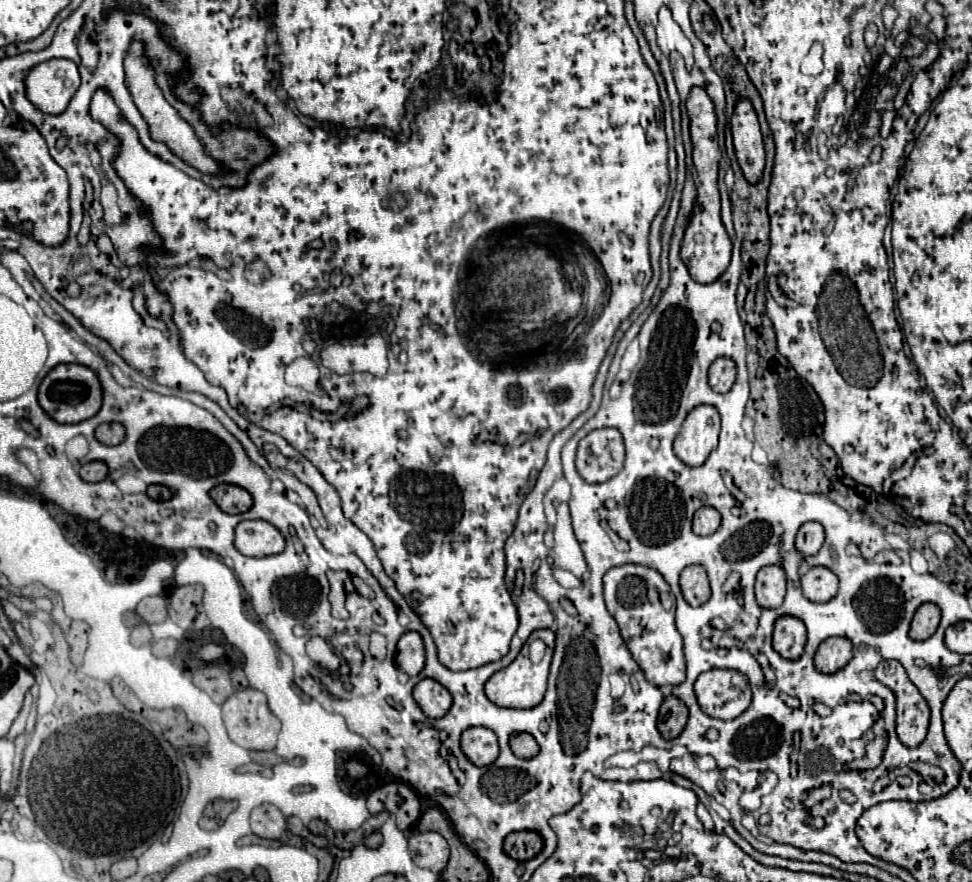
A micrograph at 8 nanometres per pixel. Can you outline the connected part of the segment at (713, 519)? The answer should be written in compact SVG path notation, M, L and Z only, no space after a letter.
M701 508L695 512L695 518L693 518L693 532L699 534L699 536L709 536L713 534L717 528L721 526L721 514L715 510L715 508Z

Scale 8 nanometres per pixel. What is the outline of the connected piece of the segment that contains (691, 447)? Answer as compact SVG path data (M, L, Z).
M715 406L693 408L673 444L673 450L687 466L701 466L719 438L719 412Z

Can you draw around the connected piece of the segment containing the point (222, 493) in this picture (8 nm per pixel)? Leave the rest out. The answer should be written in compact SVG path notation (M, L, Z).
M219 484L219 486L211 488L209 496L227 514L241 514L253 506L251 494L245 488L235 486L235 484Z

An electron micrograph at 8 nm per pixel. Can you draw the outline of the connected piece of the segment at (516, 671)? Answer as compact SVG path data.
M547 628L547 630L535 630L531 634L531 640L541 638L547 646L545 656L539 664L533 664L527 656L527 652L519 652L519 656L507 666L501 668L499 672L495 672L487 682L485 682L485 694L487 698L497 704L497 706L505 706L505 708L533 708L543 700L543 694L547 690L547 674L549 674L549 664L551 664L551 656L553 656L553 648L555 648L555 634Z

